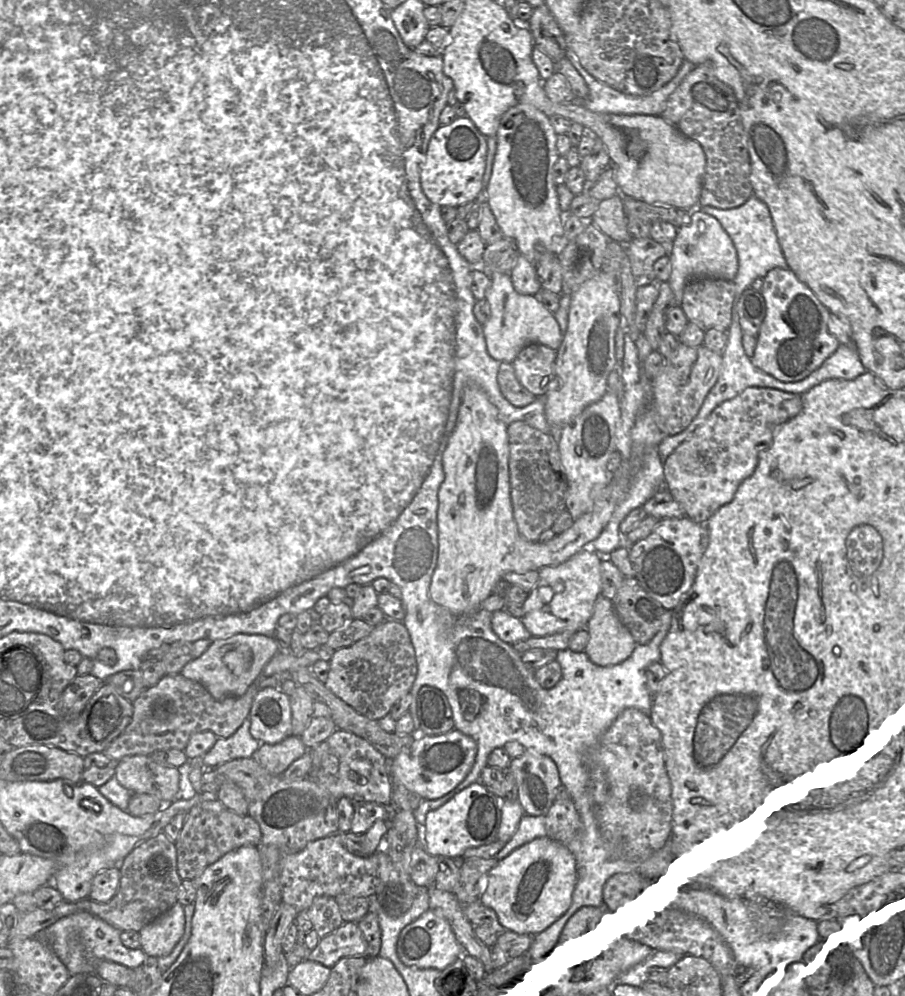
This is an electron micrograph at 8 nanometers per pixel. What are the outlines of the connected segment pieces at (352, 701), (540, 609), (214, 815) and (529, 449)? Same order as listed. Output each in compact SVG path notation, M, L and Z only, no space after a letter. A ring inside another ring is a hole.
M385 620L357 643L331 656L325 686L358 713L379 720L387 716L402 696L411 692L417 676L415 650L402 621Z
M587 548L559 565L538 570L539 579L521 605L523 615L520 619L532 637L544 637L567 630L578 631L586 627L593 614L596 600L601 594L601 563L602 556Z
M218 799L199 803L187 812L185 823L174 841L178 874L182 880L193 880L226 853L242 846L257 846L261 836L258 823L249 815L236 814Z
M517 421L507 426L509 440L509 476L513 516L522 537L530 542L539 541L540 535L551 529L556 519L566 510L567 483L563 472L556 439L547 433Z

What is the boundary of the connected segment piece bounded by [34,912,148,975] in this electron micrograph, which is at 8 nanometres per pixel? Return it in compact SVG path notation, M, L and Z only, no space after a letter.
M78 912L63 917L45 929L39 931L34 938L47 944L59 960L67 967L70 975L81 972L92 972L87 960L109 960L135 969L147 958L142 949L131 949L122 944L121 930L110 925L103 919L87 912Z

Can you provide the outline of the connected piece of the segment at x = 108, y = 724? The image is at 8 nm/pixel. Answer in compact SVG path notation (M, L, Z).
M101 697L94 704L88 717L87 725L92 739L105 739L117 726L120 715L120 706L114 697Z

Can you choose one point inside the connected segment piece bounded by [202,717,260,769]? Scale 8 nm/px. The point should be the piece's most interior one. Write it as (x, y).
(241, 744)

